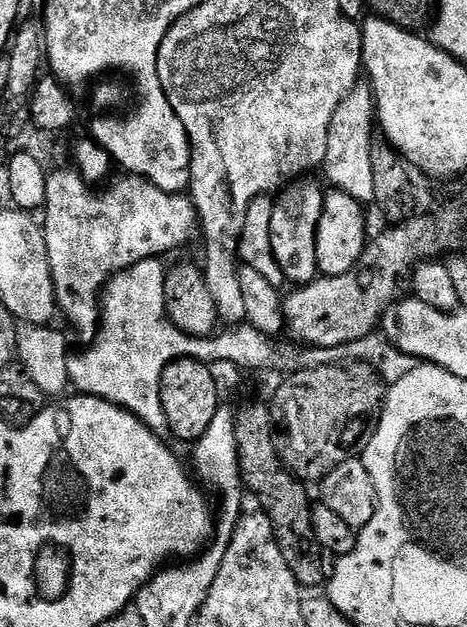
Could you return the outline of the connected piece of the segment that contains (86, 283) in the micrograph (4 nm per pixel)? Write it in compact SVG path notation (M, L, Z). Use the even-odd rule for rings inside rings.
M54 170L46 177L44 231L49 241L50 270L54 279L57 311L62 316L66 315L67 322L74 327L75 334L86 346L93 344L98 334L100 301L104 295L103 289L111 278L128 270L136 262L165 257L165 252L188 243L190 235L193 232L195 235L198 224L198 213L194 211L194 201L189 195L165 192L138 176L126 174L121 178L123 180L116 181L111 188L95 190L74 170Z

